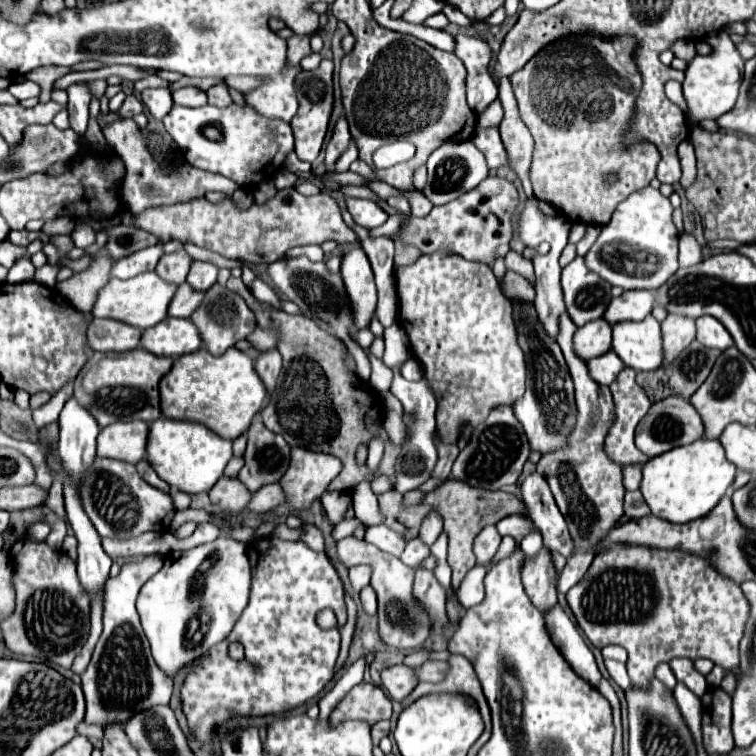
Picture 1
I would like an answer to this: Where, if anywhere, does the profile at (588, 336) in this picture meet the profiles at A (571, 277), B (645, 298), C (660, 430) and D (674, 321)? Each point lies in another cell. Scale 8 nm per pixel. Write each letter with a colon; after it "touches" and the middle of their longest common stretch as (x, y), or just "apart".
A: touches (589, 321)
B: touches (608, 321)
C: apart
D: apart

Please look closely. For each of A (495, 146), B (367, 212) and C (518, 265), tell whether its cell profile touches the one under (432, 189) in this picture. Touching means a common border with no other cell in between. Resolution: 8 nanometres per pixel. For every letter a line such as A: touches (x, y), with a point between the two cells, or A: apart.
A: touches (485, 158)
B: apart
C: apart

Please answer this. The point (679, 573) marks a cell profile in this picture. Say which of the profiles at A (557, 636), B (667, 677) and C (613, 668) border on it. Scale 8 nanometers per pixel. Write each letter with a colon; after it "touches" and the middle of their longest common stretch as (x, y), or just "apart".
A: touches (579, 629)
B: touches (658, 666)
C: touches (628, 675)

